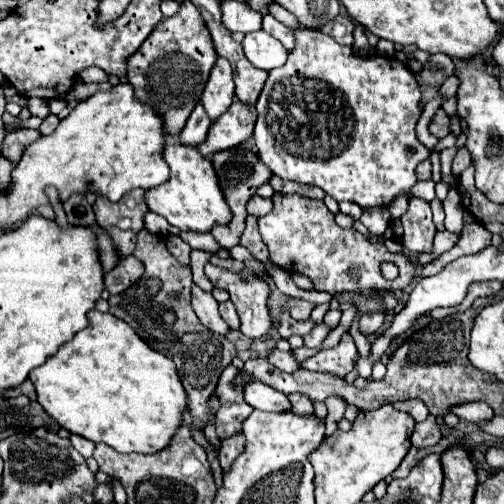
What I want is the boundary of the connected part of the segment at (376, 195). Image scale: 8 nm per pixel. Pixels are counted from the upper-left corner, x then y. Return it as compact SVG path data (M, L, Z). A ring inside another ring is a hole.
M293 30L293 34L295 48L289 50L283 66L269 72L255 104L259 112L255 142L261 162L283 180L319 186L337 202L351 200L361 208L389 206L399 194L409 194L417 184L417 164L431 153L415 134L415 124L421 116L421 92L415 76L399 60L377 54L363 58L319 30ZM407 146L413 146L415 152L411 154Z

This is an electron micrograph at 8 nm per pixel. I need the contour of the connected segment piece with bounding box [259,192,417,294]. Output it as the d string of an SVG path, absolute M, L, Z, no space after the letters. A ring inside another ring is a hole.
M273 194L273 210L259 218L259 232L269 248L269 260L287 270L309 276L315 290L341 294L341 292L365 292L365 290L403 290L415 276L417 264L405 254L393 254L383 242L369 242L357 230L343 230L335 224L335 216L329 212L323 200L313 200L303 194ZM381 262L393 262L399 266L399 278L385 280L381 276Z

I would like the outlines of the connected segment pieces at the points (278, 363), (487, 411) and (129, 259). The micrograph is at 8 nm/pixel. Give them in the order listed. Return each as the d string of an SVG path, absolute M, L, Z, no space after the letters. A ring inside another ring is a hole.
M275 348L268 356L268 361L284 372L293 372L301 367L291 352L282 352Z
M469 402L469 404L461 404L451 408L453 414L457 414L459 418L473 422L473 424L481 424L481 422L489 422L495 414L493 410L485 404L485 402Z
M125 256L109 274L105 274L105 288L109 294L119 294L135 284L139 276L143 276L143 264L135 256Z

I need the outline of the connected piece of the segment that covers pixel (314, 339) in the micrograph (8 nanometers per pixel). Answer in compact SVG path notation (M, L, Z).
M317 324L307 336L305 336L305 346L307 348L319 348L321 342L327 338L329 334L329 328L325 324Z

